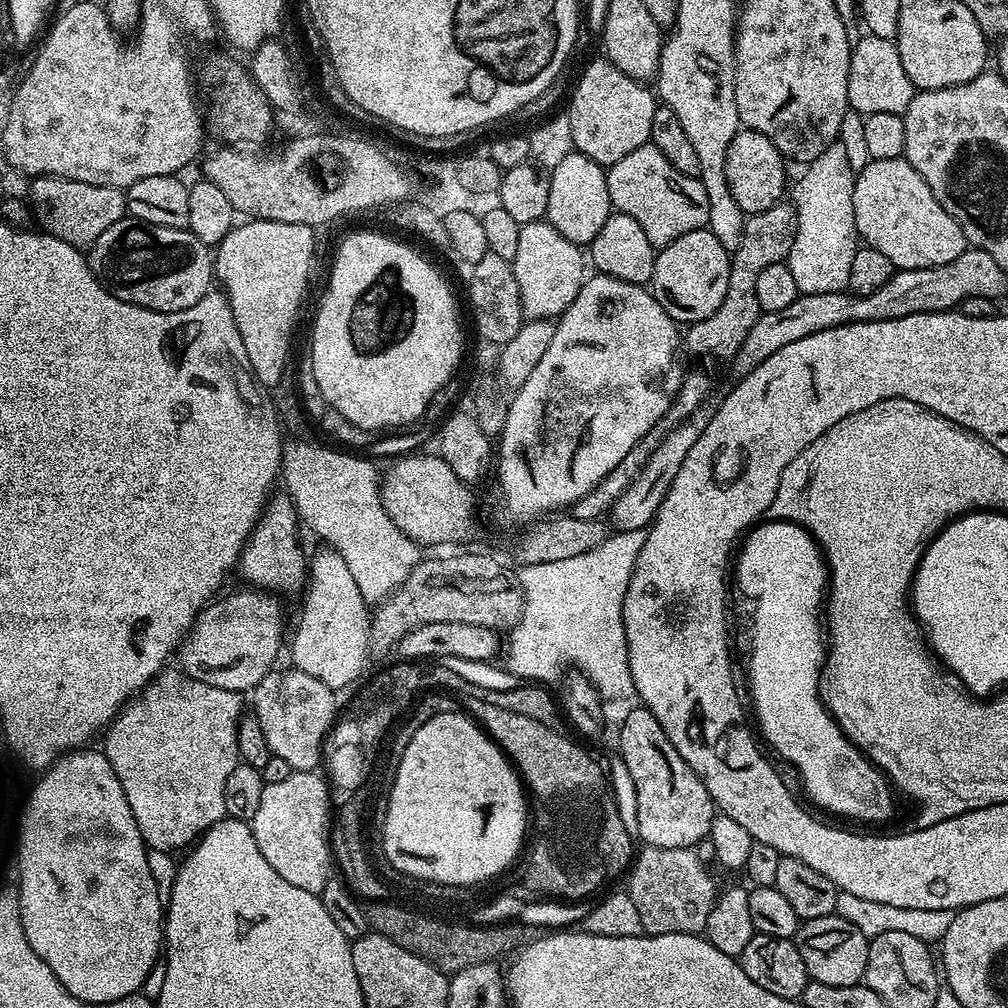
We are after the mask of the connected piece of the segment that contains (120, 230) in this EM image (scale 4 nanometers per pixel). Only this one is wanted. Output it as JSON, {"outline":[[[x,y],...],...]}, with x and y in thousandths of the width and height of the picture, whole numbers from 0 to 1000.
{"outline":[[[124,216],[113,220],[113,224],[109,224],[109,228],[105,228],[105,232],[101,232],[101,236],[97,236],[89,249],[86,251],[87,262],[92,270],[97,272],[97,277],[107,289],[111,290],[117,296],[121,296],[121,300],[129,300],[133,304],[141,304],[148,306],[154,310],[176,310],[177,308],[185,308],[188,304],[192,304],[192,300],[200,300],[200,296],[205,294],[212,286],[212,254],[208,249],[207,243],[196,240],[196,236],[192,236],[192,232],[186,226],[166,226],[165,224],[157,224],[150,222],[144,218],[134,216]]]}

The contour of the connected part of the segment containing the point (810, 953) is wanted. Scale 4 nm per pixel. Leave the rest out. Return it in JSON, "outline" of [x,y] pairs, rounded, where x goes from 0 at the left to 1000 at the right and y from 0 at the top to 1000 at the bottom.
{"outline":[[[826,907],[797,914],[788,932],[805,971],[819,974],[819,978],[847,978],[856,973],[863,933],[839,911]]]}

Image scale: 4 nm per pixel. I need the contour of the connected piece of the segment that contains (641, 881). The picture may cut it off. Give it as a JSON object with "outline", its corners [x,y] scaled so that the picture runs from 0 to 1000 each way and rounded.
{"outline":[[[636,840],[630,846],[622,866],[621,884],[637,911],[639,925],[653,927],[694,927],[704,911],[706,897],[710,894],[712,880],[706,874],[698,857],[687,841]]]}

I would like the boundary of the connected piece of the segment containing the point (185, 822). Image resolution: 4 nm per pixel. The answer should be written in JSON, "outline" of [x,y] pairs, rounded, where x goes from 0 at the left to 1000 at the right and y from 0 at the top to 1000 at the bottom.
{"outline":[[[179,665],[167,666],[160,666],[155,674],[147,676],[115,707],[101,739],[109,760],[113,760],[113,768],[117,768],[117,776],[121,776],[121,784],[125,784],[125,796],[133,804],[133,815],[137,815],[137,823],[152,846],[186,842],[208,819],[223,813],[224,772],[228,772],[228,764],[239,753],[236,742],[239,688],[201,679]]]}

